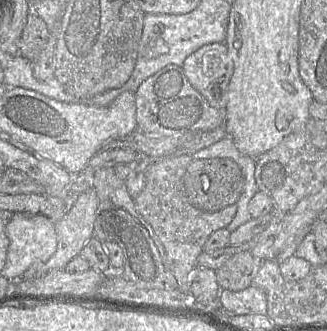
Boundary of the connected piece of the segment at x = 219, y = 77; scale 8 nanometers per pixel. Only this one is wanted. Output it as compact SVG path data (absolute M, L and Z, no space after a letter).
M225 41L202 46L186 57L182 69L190 84L212 107L226 107L234 65Z

